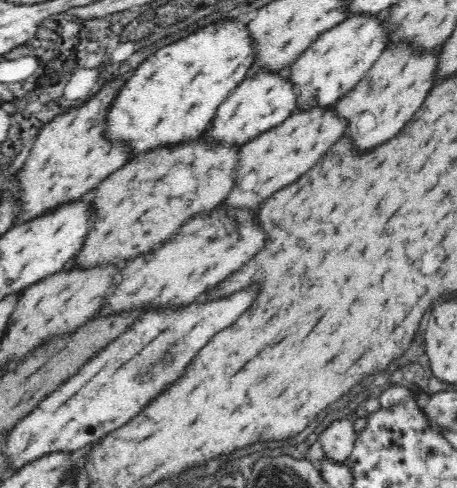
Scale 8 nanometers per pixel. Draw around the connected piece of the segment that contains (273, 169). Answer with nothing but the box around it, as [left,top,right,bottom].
[224,107,346,208]

